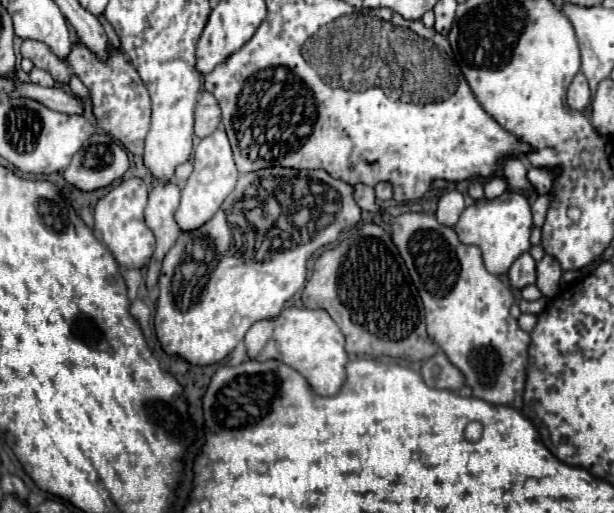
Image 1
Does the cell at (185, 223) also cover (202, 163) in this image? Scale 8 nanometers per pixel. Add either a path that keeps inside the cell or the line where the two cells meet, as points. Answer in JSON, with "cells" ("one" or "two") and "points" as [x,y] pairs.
{"cells":"one","points":[[186,211]]}

